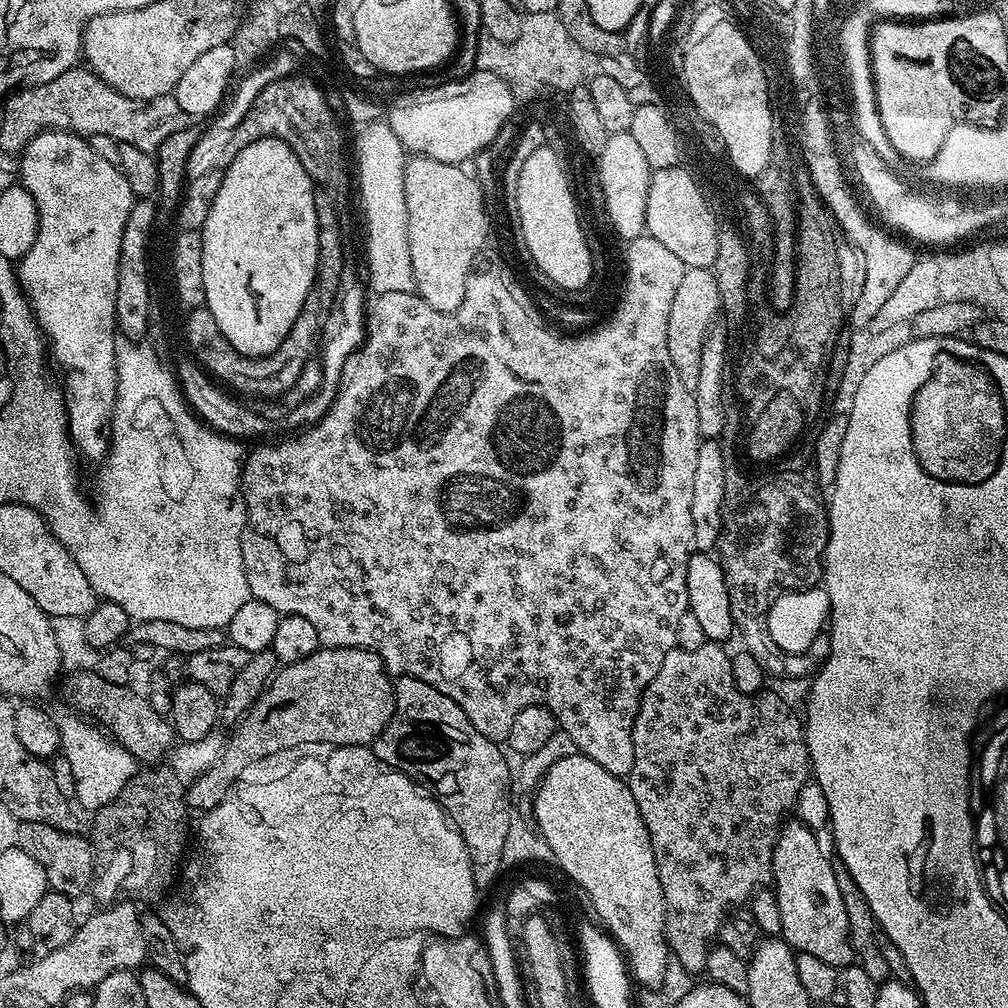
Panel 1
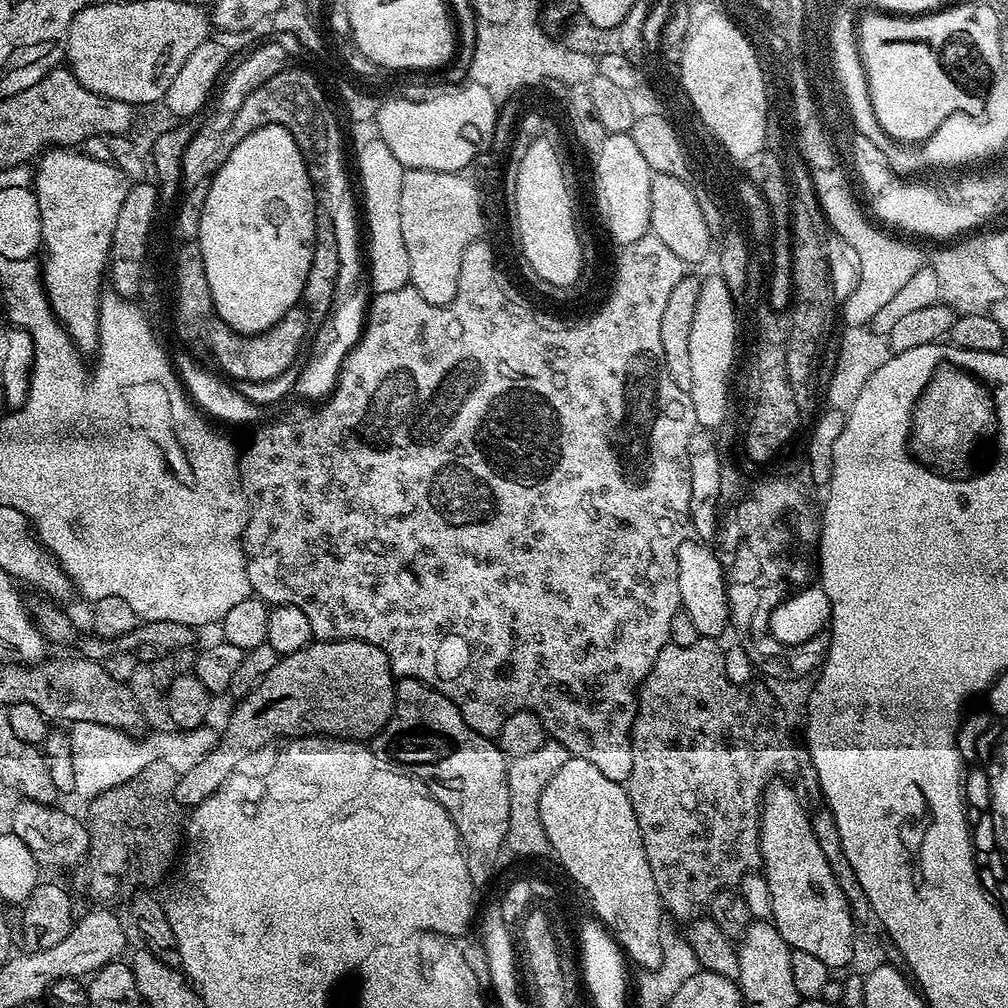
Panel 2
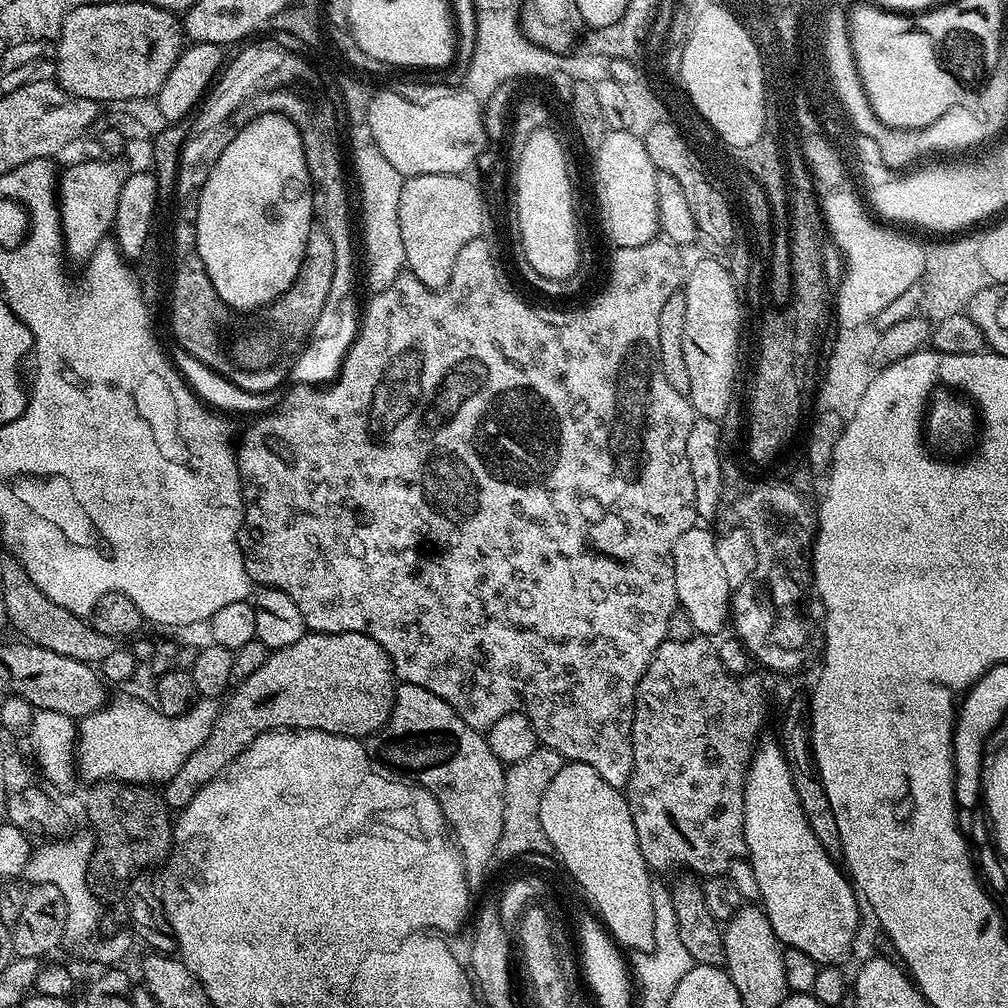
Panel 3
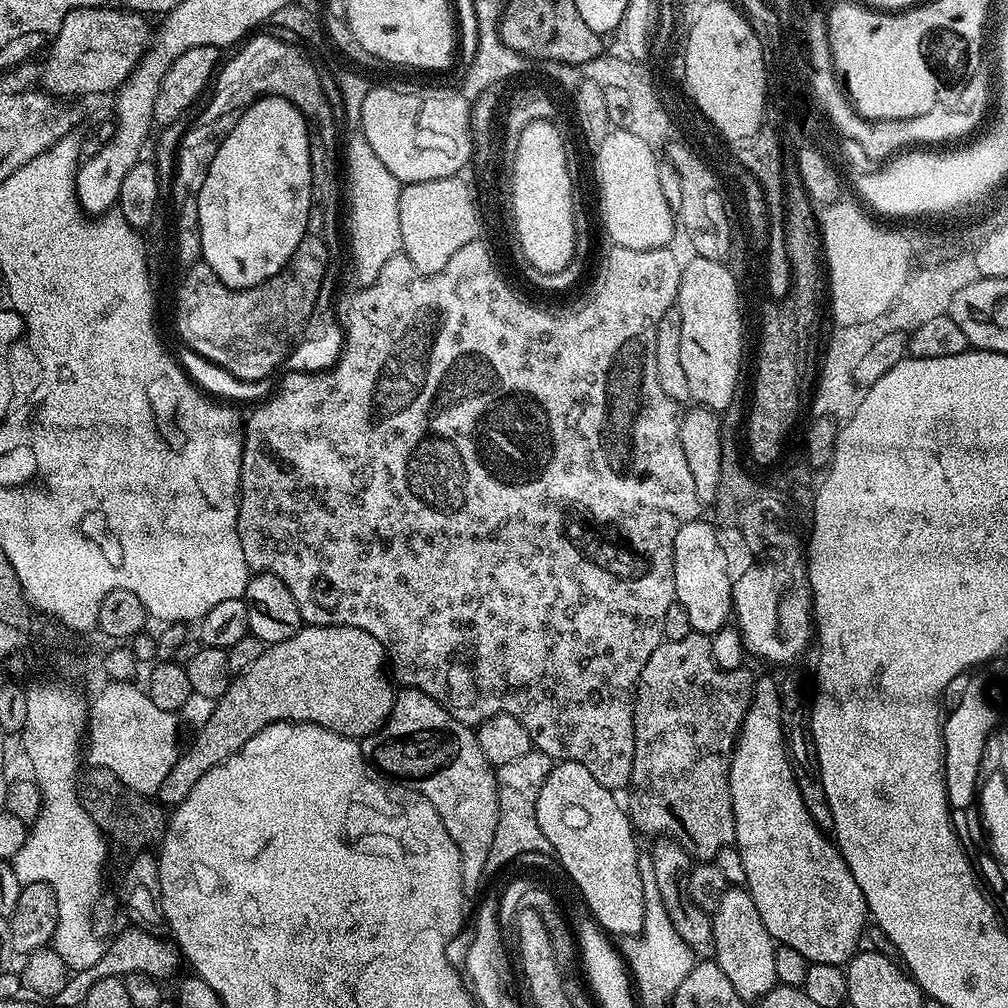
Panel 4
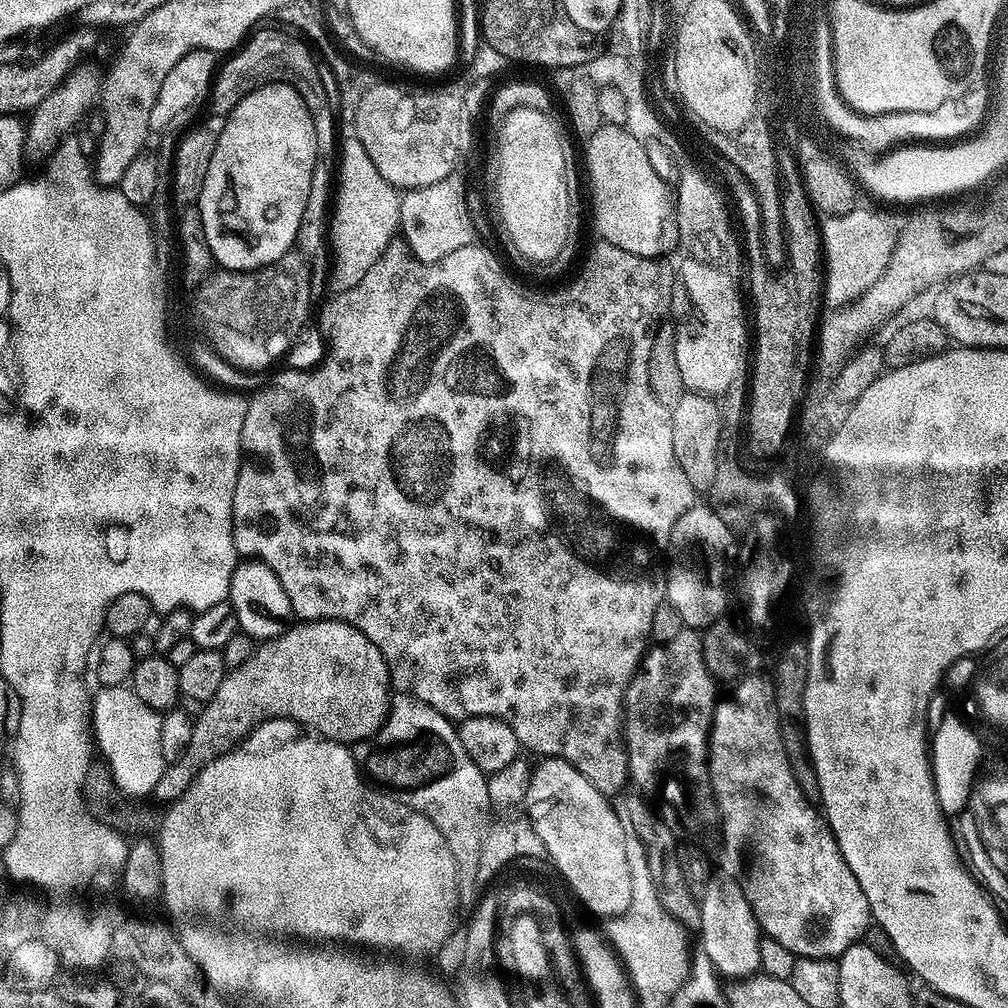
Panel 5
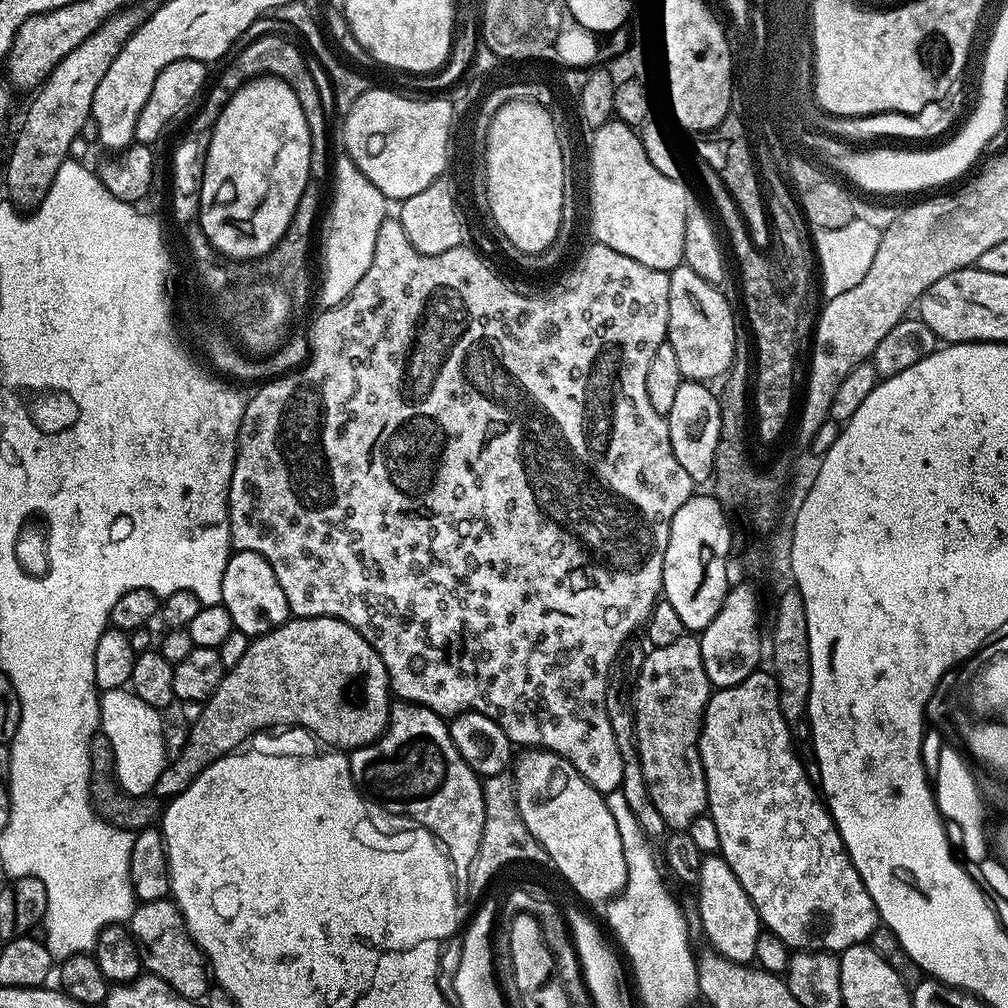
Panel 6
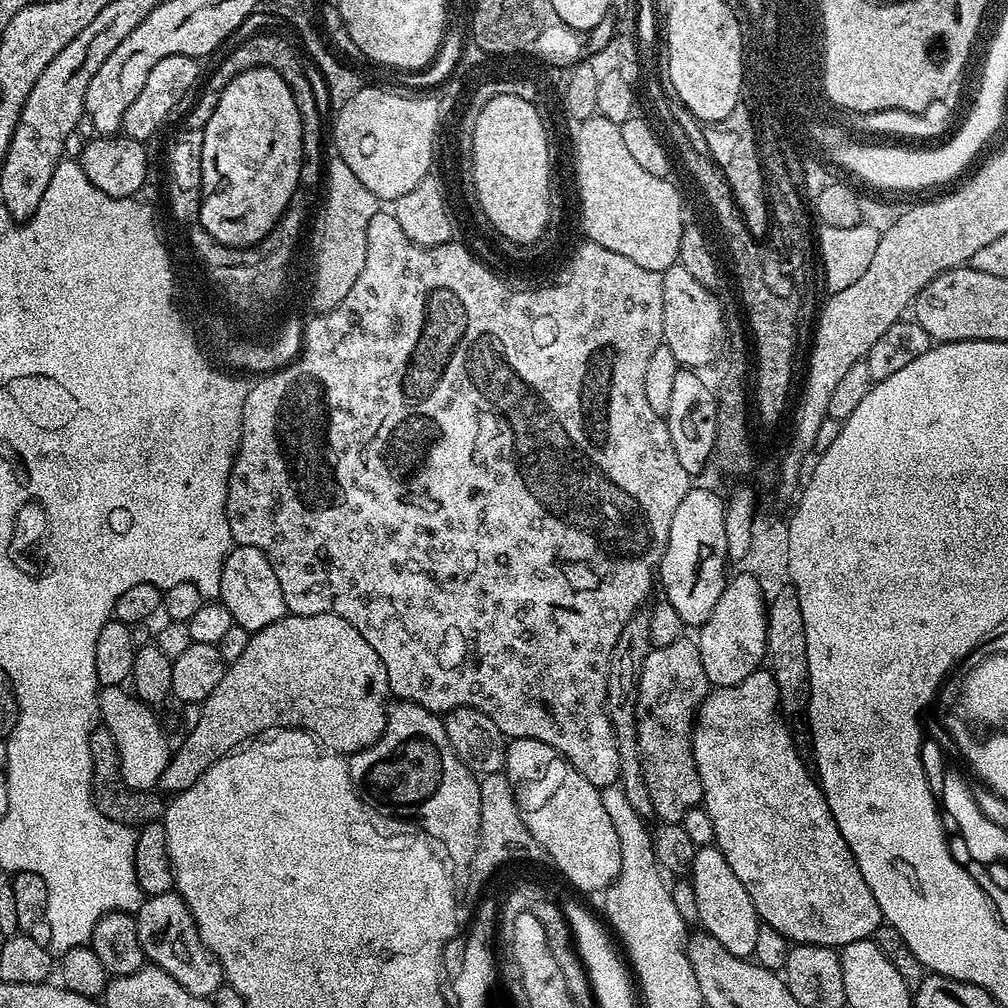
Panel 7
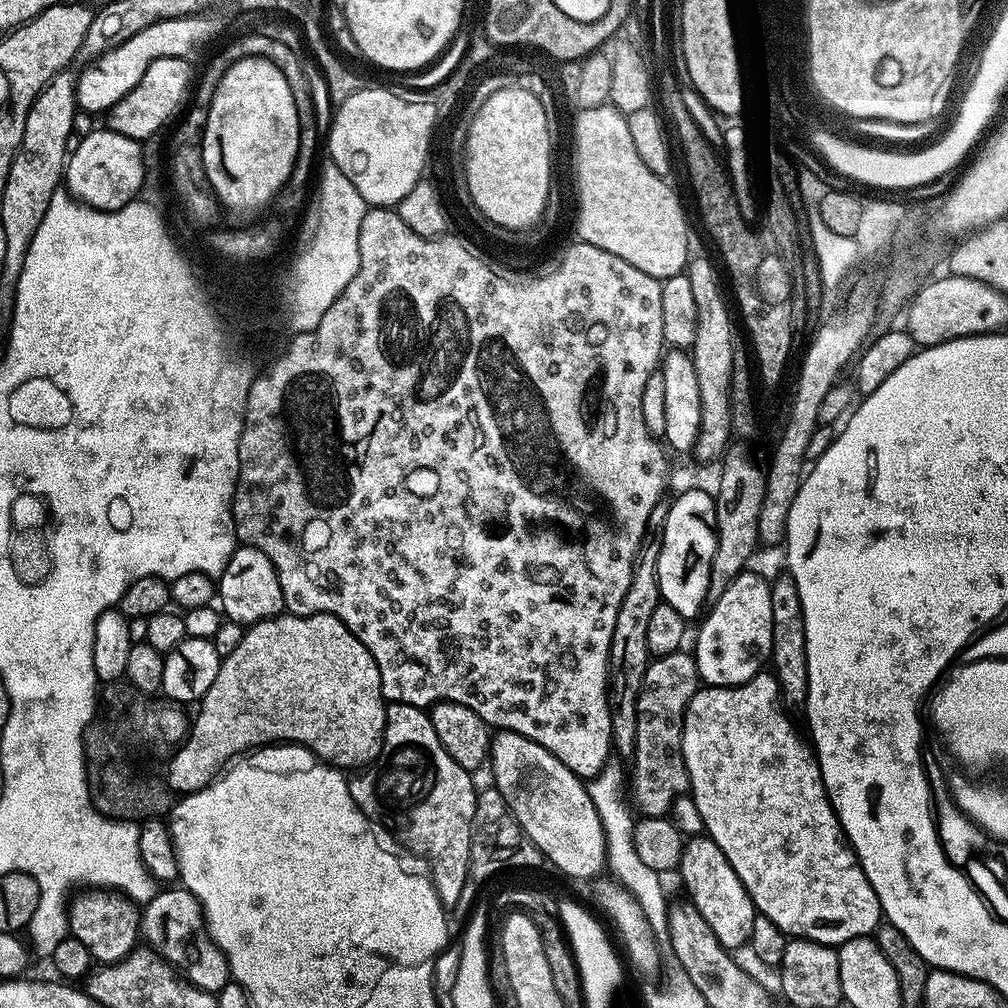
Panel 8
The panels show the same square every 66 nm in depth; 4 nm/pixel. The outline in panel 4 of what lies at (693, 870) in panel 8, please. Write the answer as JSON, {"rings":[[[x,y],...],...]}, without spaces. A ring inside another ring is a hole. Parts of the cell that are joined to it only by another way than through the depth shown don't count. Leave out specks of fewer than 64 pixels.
{"rings":[[[730,886],[722,894],[722,902],[718,902],[715,913],[712,916],[714,926],[714,959],[722,974],[730,978],[730,986],[746,1002],[759,1002],[771,988],[777,987],[778,981],[774,974],[774,950],[776,941],[766,930],[762,922],[762,914],[758,914],[758,906],[754,906],[754,898],[743,887]]]}

